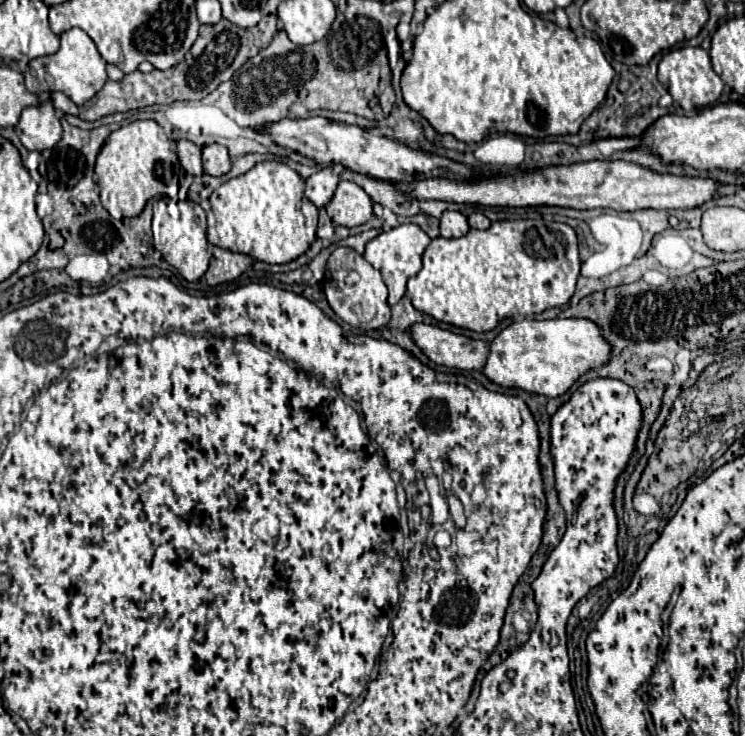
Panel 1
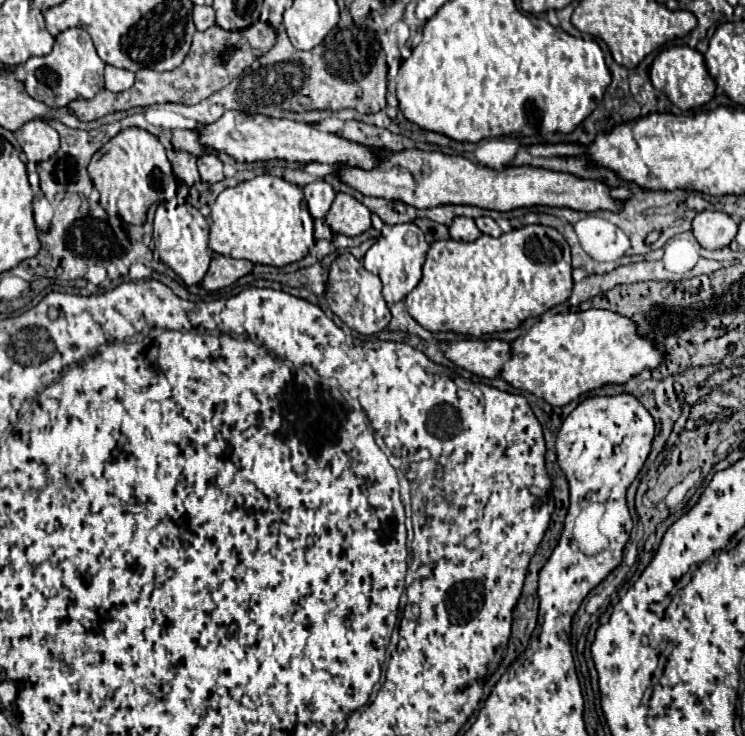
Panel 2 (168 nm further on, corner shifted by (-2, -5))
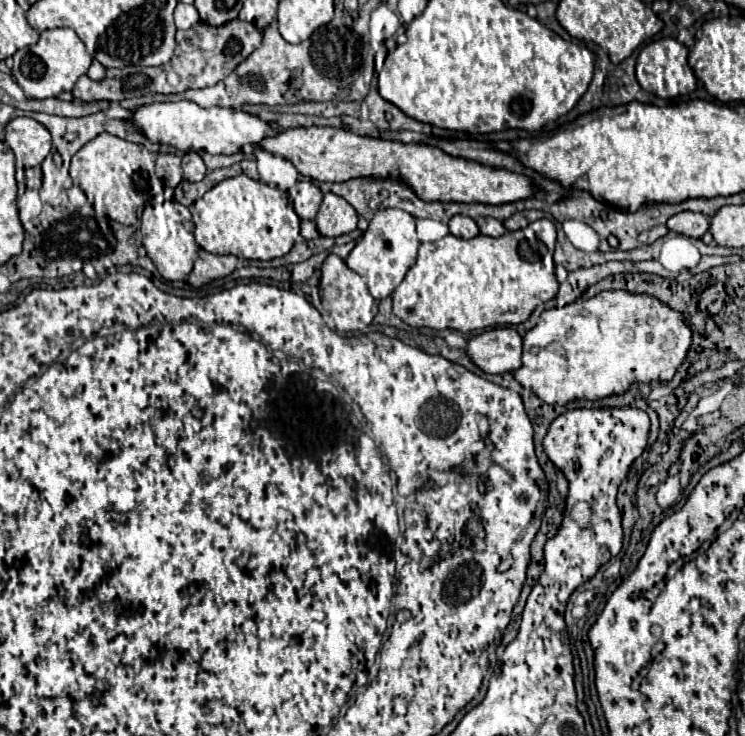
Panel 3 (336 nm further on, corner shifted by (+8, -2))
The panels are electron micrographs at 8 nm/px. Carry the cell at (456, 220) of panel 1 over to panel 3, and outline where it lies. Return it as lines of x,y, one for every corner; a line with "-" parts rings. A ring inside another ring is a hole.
454,215
448,223
448,229
454,237
460,237
460,239
470,239
470,237
476,237
480,233
476,221
466,217
466,215

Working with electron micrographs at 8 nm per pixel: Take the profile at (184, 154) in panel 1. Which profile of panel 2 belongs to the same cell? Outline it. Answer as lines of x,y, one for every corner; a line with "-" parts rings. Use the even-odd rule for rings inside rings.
174,152
174,156
170,158
170,164
180,183
192,186
201,181
198,168
196,168
196,156
188,152

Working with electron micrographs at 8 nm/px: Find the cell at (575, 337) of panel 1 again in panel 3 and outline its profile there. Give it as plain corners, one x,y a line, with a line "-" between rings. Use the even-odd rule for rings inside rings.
604,291
586,301
574,301
566,307
542,311
538,323
522,337
522,367
512,375
542,401
566,405
572,399
604,399
612,393
624,393
632,383
668,381
686,359
692,331
682,323
682,315
658,303
650,295
632,295
628,291

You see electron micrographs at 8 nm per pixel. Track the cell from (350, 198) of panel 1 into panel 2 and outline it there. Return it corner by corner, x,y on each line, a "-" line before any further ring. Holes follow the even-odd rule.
336,194
336,200
326,214
326,224
336,234
358,236
370,230
370,210
348,194

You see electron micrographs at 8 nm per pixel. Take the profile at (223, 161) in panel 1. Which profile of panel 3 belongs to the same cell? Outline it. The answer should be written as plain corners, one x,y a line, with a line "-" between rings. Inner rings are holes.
188,151
184,155
182,169
184,169
184,177
188,181
202,181
206,177
206,165
204,165
202,157
196,151

